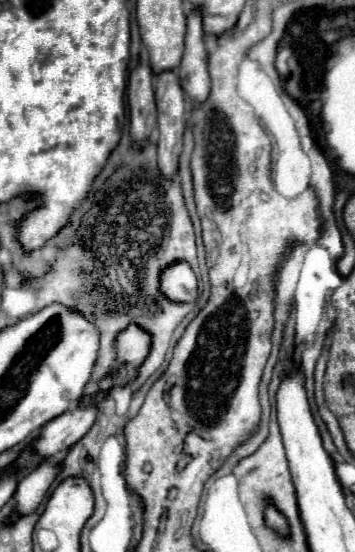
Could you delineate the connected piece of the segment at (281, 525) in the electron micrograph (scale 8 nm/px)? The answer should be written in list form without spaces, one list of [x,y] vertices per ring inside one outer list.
[[[266,506],[266,524],[272,526],[274,530],[278,530],[284,536],[288,534],[288,522],[286,522],[286,518],[274,506]]]

